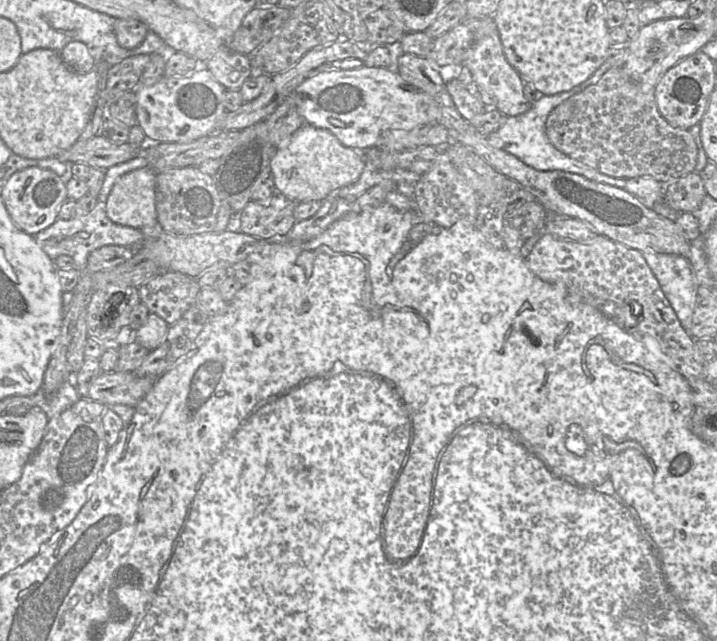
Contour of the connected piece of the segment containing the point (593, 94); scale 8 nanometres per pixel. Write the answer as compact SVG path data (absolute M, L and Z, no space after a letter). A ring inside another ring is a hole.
M614 67L607 70L595 84L588 86L583 91L573 95L558 105L547 117L546 136L551 144L560 152L602 174L613 178L636 178L648 176L664 185L667 185L672 181L694 172L698 157L697 145L690 131L671 125L661 116L654 97L654 87L640 86L628 76L624 67Z

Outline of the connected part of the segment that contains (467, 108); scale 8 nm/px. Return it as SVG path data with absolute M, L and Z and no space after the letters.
M452 79L445 83L445 88L451 96L455 108L464 119L470 121L476 115L486 111L487 107L479 98L479 91L474 84L463 85L458 79Z

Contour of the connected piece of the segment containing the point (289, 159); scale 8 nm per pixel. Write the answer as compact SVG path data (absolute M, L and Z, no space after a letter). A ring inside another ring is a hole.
M304 123L296 130L270 160L275 188L294 202L323 201L332 192L356 182L364 168L363 150L344 146L326 129Z

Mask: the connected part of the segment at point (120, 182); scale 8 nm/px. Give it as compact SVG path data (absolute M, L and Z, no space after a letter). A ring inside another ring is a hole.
M145 167L122 175L113 185L103 205L107 217L122 226L153 227L157 223L156 173Z

